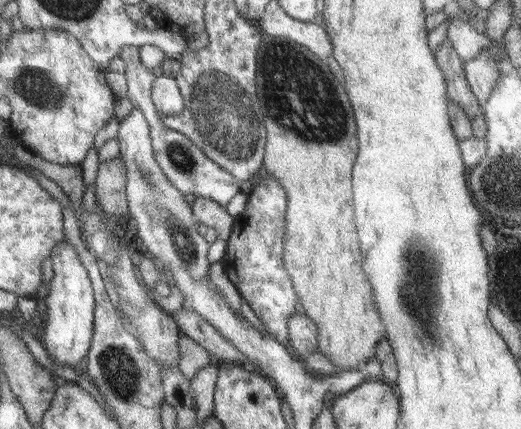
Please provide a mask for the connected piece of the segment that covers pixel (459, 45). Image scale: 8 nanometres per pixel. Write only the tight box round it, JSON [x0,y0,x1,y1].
[447,19,495,60]

